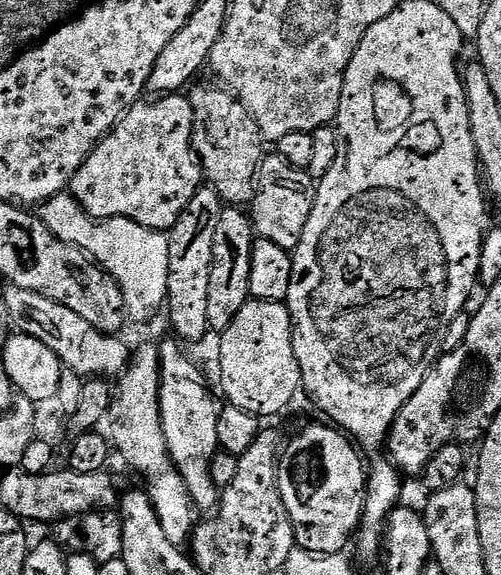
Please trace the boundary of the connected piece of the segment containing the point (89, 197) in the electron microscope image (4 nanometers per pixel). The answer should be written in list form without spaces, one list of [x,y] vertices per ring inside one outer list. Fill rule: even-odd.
[[[182,93],[165,94],[157,103],[146,103],[133,107],[112,128],[112,132],[101,143],[97,143],[96,148],[92,150],[92,155],[80,166],[79,173],[72,178],[70,191],[80,206],[96,219],[129,219],[151,231],[168,233],[183,217],[184,212],[193,206],[194,200],[191,199],[188,191],[196,190],[190,185],[190,189],[186,187],[182,195],[176,195],[178,189],[174,185],[162,185],[160,147],[164,147],[164,145],[160,145],[160,143],[162,143],[164,135],[170,137],[170,133],[176,131],[174,121],[180,121],[180,125],[184,125],[184,127],[190,123],[190,108],[194,106],[194,103],[191,98],[182,103]]]

